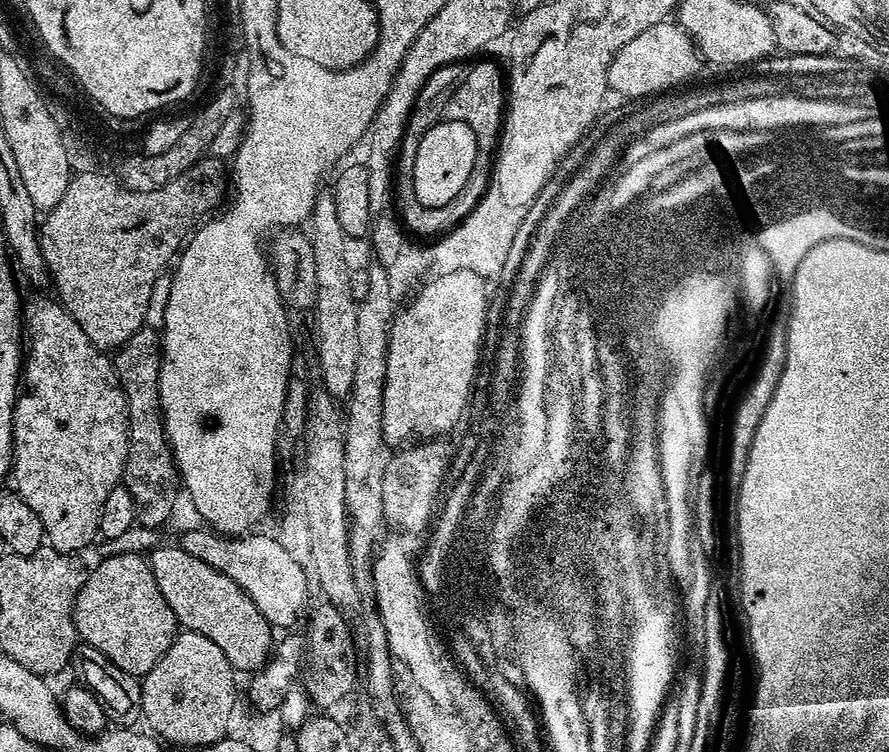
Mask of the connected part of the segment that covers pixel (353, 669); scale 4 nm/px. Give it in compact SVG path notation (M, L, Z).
M322 602L315 608L308 622L306 633L306 651L303 659L305 690L311 705L324 716L334 718L334 722L347 725L354 716L354 708L347 704L356 678L360 676L360 666L356 664L354 640L350 632L349 621L332 603Z

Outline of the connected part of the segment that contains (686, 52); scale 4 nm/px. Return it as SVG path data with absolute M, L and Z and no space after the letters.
M671 19L663 20L661 24L650 26L650 30L642 30L638 38L630 38L622 50L613 53L608 71L608 87L620 96L652 98L690 79L696 72L696 60L698 49L686 30Z

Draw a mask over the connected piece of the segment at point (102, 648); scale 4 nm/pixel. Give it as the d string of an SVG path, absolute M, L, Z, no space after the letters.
M112 552L108 557L97 566L96 569L89 571L84 577L84 585L80 587L80 593L76 595L76 604L72 608L72 621L76 627L77 637L83 643L90 645L94 650L98 650L102 654L106 654L106 658L110 658L110 662L114 662L114 666L118 666L118 670L126 670L126 674L137 678L143 678L147 672L154 670L154 666L158 662L158 658L162 658L162 654L166 654L166 650L170 650L172 639L178 635L178 623L175 618L174 611L166 604L165 598L162 596L161 590L158 588L158 582L154 578L149 561L138 552Z

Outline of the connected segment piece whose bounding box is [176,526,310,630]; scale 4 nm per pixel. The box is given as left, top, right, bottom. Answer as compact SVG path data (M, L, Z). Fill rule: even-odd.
M199 527L186 529L177 538L176 544L184 552L205 560L210 566L214 566L214 570L238 582L238 586L242 586L242 590L252 599L254 606L258 606L273 629L291 629L288 627L299 618L300 611L308 600L310 580L302 566L279 545L277 537L256 536L257 534L225 536L207 527Z

